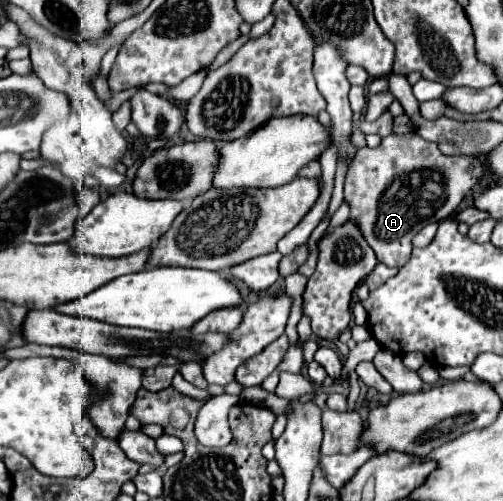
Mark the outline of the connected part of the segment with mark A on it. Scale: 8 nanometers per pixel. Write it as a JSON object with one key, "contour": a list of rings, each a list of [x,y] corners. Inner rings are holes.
{"contour":[[[417,133],[391,134],[381,140],[375,151],[357,151],[357,159],[353,159],[345,179],[345,199],[351,205],[351,221],[359,223],[377,259],[389,267],[403,267],[411,257],[411,239],[427,223],[437,223],[449,217],[461,199],[471,191],[471,187],[485,177],[485,173],[487,165],[481,157],[443,155],[435,143],[425,141]]]}

